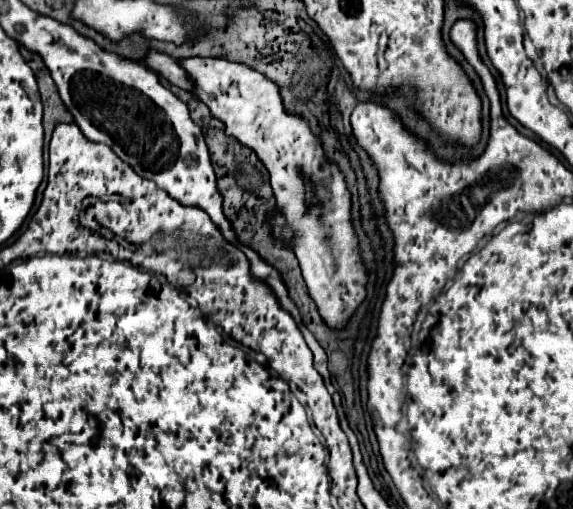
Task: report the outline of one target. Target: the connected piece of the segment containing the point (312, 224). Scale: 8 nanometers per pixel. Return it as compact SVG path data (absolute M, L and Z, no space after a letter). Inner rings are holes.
M192 57L182 59L180 65L184 65L196 81L196 97L226 125L226 135L234 135L242 145L250 147L270 173L276 203L296 229L294 253L308 293L324 323L330 329L344 329L366 299L368 269L364 267L360 243L352 227L352 193L346 187L340 167L326 159L322 143L310 131L308 121L300 115L286 113L280 87L262 73L226 59ZM300 171L312 179L320 207L308 209L304 205L304 181Z

